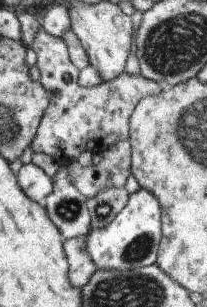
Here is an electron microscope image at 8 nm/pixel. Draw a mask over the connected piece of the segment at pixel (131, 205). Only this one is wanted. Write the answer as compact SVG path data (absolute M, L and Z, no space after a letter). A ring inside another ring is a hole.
M139 189L128 195L128 201L117 216L105 227L90 229L83 236L84 247L96 270L128 271L154 264L160 243L158 200L150 192Z

